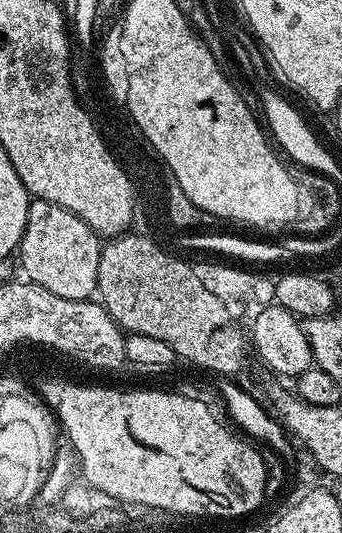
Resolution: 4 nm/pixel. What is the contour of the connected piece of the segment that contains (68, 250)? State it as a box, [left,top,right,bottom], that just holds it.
[17,199,100,300]

